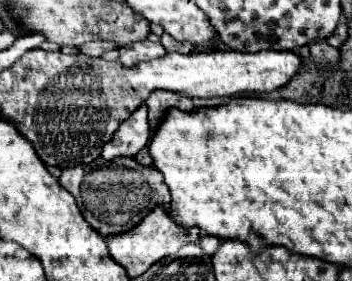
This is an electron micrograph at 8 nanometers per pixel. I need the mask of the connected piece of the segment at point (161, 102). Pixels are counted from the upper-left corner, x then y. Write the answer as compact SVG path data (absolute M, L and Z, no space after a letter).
M166 91L152 93L152 97L148 97L146 101L146 107L148 107L148 123L150 123L152 133L156 133L158 125L162 123L162 119L166 117L170 109L180 109L180 111L196 109L190 97L180 97L178 93L166 93Z

